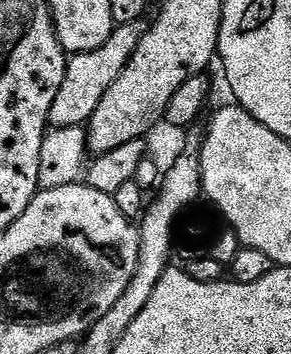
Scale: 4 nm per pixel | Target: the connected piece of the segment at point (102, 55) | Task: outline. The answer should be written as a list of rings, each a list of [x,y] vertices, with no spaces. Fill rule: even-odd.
[[[142,20],[132,22],[126,26],[117,26],[113,35],[103,44],[103,48],[95,48],[91,52],[74,54],[65,63],[65,75],[59,96],[55,96],[55,104],[51,104],[47,122],[53,128],[71,128],[72,126],[85,126],[89,117],[99,108],[99,100],[107,93],[107,88],[119,80],[123,68],[131,60],[139,40],[148,32],[150,23]]]

